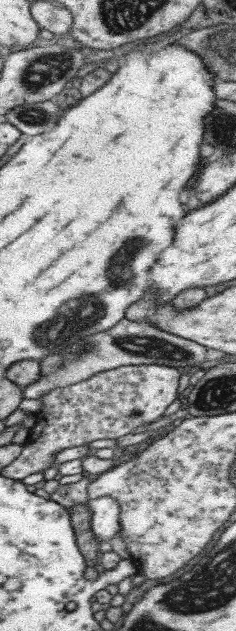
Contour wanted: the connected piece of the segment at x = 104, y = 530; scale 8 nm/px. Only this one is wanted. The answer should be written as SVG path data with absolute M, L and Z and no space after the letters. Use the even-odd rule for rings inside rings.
M107 496L89 499L87 502L92 513L92 530L101 541L111 541L119 531L120 505L115 498Z

